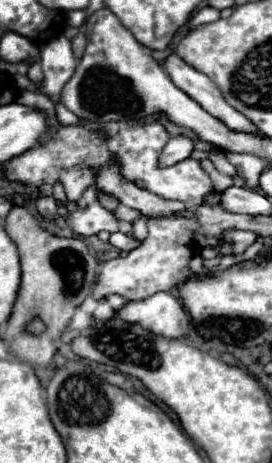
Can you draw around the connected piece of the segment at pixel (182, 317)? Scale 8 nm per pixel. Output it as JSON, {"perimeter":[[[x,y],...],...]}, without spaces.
{"perimeter":[[[156,292],[146,300],[128,302],[118,310],[118,316],[166,338],[186,338],[192,332],[192,322],[182,300],[170,292]]]}

